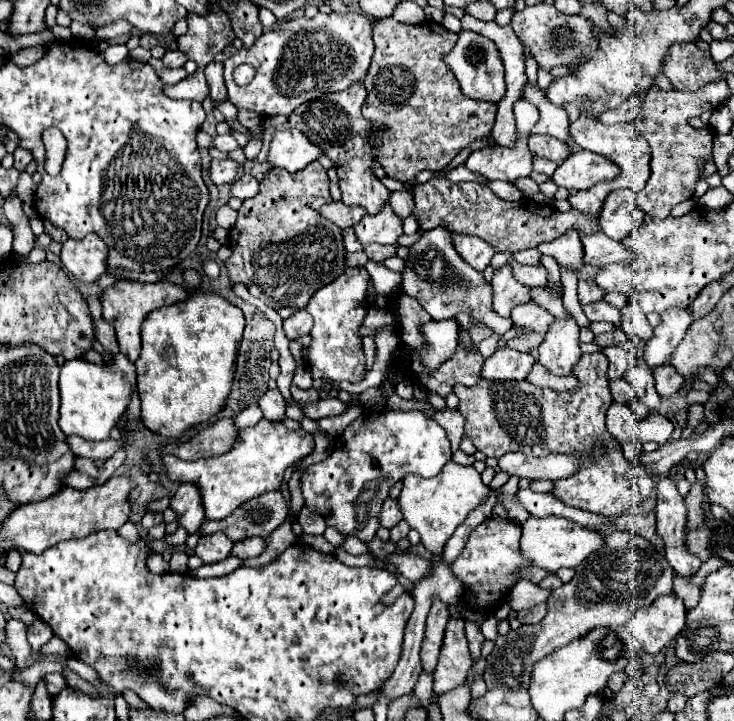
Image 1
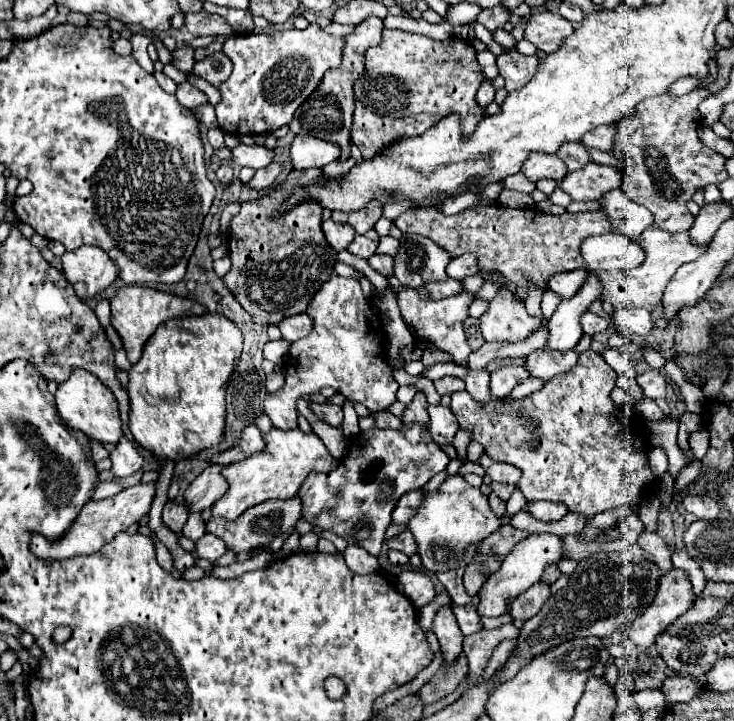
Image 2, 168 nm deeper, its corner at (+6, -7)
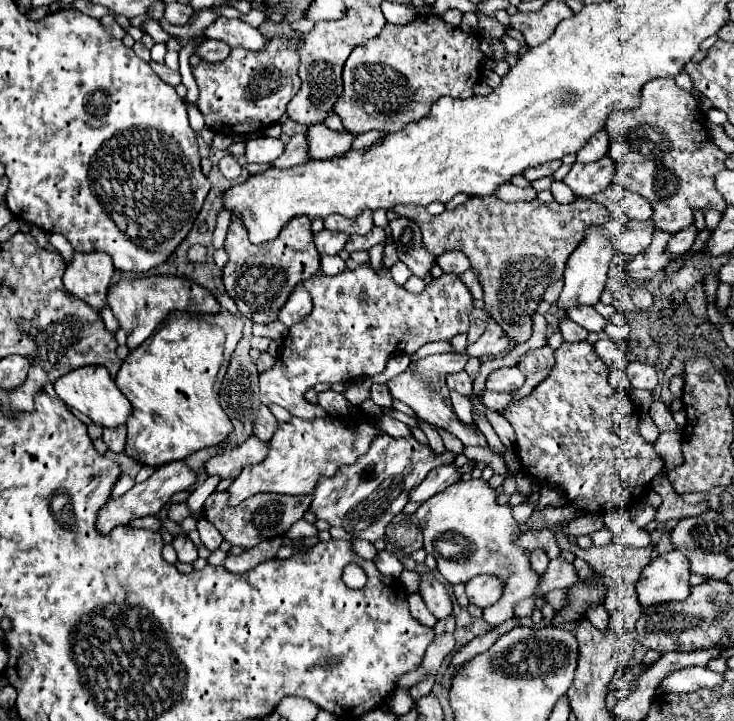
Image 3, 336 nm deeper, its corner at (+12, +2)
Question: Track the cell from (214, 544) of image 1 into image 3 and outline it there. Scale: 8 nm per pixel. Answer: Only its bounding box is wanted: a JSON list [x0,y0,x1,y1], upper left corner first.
[198,518,222,552]

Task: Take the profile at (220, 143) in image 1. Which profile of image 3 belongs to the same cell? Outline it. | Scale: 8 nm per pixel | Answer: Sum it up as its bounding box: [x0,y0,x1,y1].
[246,136,284,164]

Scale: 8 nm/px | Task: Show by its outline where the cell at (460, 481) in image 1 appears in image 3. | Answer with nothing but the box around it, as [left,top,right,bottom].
[416,478,540,628]

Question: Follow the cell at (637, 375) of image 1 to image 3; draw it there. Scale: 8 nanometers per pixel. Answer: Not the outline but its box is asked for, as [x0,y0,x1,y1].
[650,400,682,432]

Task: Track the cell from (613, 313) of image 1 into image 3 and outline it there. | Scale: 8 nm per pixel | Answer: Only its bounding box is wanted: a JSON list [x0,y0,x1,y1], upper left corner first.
[568,306,606,332]

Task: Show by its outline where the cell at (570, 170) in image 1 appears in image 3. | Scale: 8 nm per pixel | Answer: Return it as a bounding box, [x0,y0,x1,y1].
[564,156,616,198]

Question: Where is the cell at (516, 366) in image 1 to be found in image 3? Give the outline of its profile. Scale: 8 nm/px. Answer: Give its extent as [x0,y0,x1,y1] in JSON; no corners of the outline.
[486,368,524,392]

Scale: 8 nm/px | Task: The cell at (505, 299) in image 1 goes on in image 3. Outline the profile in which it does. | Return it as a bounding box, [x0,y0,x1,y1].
[466,316,510,358]

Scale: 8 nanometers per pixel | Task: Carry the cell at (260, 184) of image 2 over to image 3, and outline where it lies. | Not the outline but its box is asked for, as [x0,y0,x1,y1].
[272,134,308,168]

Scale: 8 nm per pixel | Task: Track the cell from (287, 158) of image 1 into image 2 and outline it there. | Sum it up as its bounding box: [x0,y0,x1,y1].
[290,135,338,169]

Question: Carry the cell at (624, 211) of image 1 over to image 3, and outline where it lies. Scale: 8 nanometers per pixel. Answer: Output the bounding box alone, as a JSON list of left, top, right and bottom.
[618,194,652,220]

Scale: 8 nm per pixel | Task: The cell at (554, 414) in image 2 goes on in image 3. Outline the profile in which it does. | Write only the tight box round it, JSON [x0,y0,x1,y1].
[502,340,664,512]

